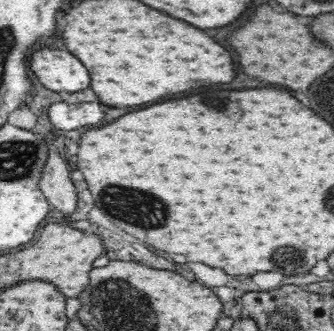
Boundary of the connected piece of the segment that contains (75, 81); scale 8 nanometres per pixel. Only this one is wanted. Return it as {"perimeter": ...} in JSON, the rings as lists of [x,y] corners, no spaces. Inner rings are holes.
{"perimeter":[[[39,48],[31,52],[31,72],[53,92],[79,92],[89,86],[85,66],[69,52]]]}

